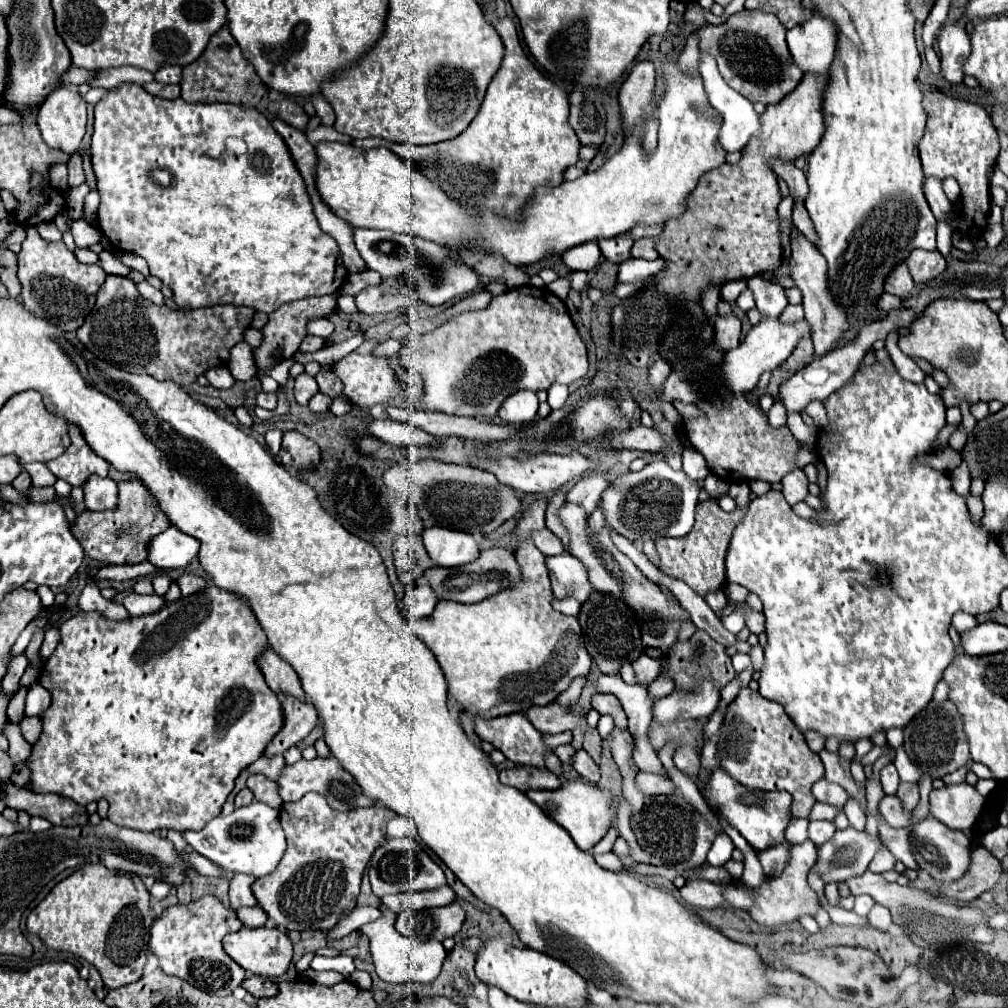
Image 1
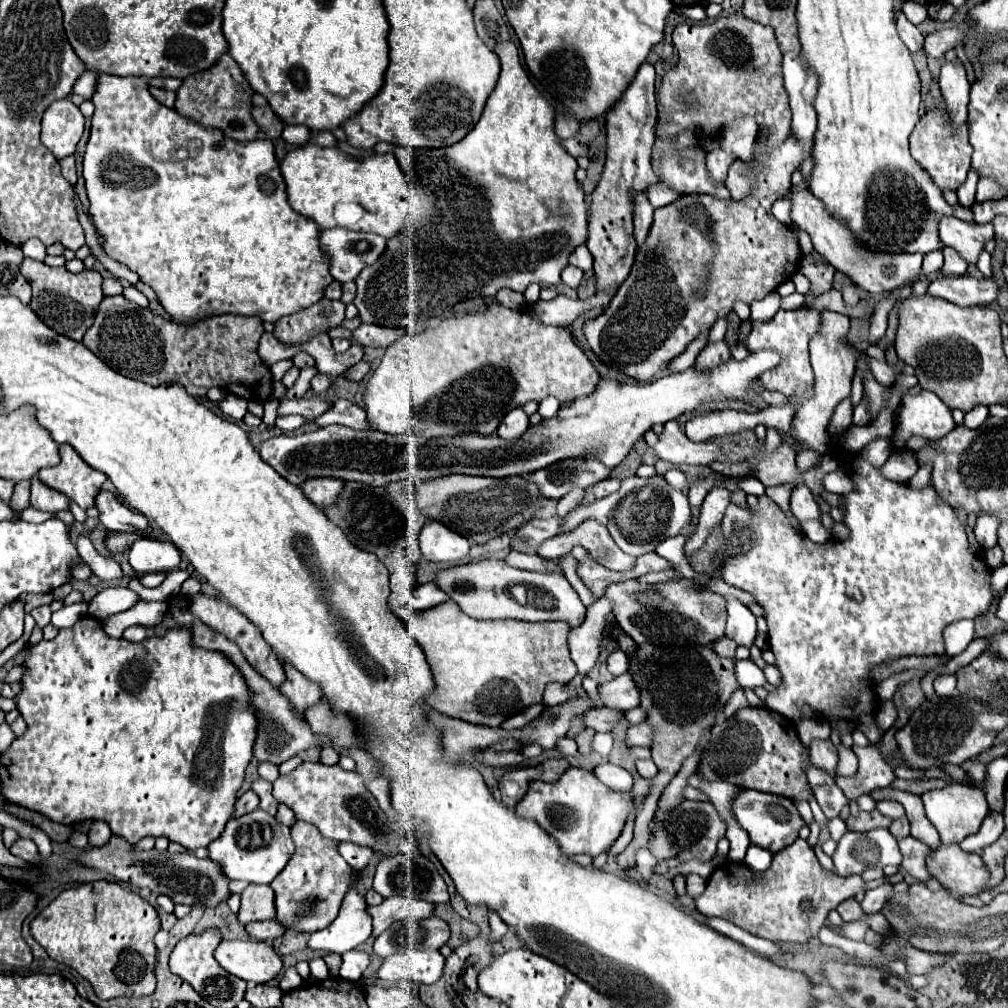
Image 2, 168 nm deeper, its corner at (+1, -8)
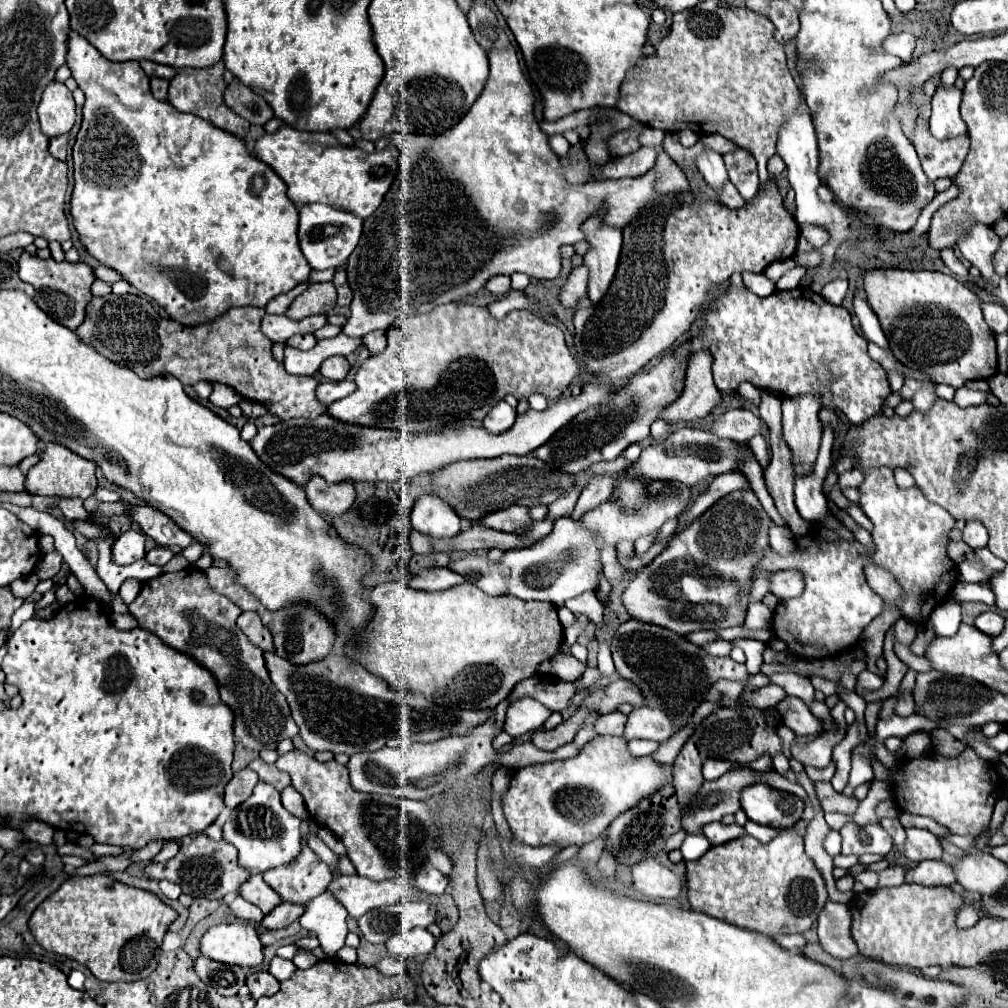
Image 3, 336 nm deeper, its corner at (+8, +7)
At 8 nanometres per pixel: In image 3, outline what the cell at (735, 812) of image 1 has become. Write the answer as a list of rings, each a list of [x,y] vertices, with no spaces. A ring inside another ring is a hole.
[[[752,784],[740,792],[740,804],[748,820],[770,828],[792,828],[804,810],[804,802],[766,784]]]

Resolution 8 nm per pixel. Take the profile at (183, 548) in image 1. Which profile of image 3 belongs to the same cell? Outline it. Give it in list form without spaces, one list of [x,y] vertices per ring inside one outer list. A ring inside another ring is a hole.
[[[134,530],[124,532],[116,540],[112,554],[114,554],[114,560],[118,564],[132,564],[132,562],[144,558],[144,534],[134,532]]]

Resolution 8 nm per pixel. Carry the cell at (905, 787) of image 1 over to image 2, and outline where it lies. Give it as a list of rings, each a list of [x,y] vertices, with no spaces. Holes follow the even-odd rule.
[[[907,817],[893,821],[891,827],[889,827],[889,831],[891,831],[891,835],[893,835],[897,841],[905,839],[905,837],[909,835],[909,821],[907,821]]]

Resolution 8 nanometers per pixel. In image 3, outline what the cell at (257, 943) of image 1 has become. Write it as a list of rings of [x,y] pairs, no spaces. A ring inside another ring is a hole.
[[[242,922],[212,926],[200,940],[200,952],[206,958],[242,968],[260,966],[264,960],[262,950],[264,946],[254,926]]]

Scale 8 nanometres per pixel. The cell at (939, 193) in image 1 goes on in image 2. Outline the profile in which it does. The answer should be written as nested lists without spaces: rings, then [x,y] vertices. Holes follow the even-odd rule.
[[[943,217],[939,223],[939,237],[947,247],[953,247],[969,265],[975,265],[985,249],[985,243],[993,239],[993,225],[969,223],[957,217]]]

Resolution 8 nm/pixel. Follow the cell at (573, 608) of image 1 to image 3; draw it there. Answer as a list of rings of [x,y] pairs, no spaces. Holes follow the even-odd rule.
[[[668,480],[668,482],[652,482],[652,504],[640,508],[638,514],[620,512],[616,502],[606,502],[596,512],[588,512],[584,516],[584,524],[572,524],[568,518],[558,518],[552,534],[548,534],[542,542],[536,542],[530,548],[508,550],[504,552],[500,562],[490,562],[486,556],[466,556],[448,564],[448,568],[466,580],[474,580],[474,584],[488,596],[510,594],[520,600],[542,600],[554,606],[564,606],[566,600],[576,598],[586,590],[594,590],[598,586],[598,574],[602,570],[600,556],[596,552],[596,540],[608,540],[618,544],[620,540],[636,540],[642,534],[648,534],[660,528],[668,518],[678,516],[686,510],[690,502],[688,486]]]

